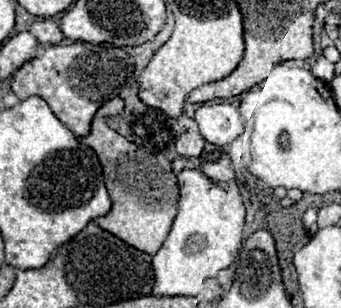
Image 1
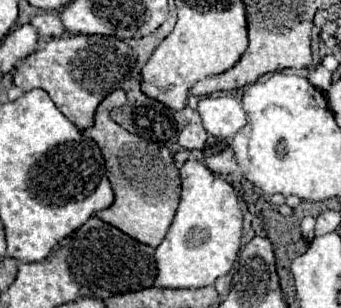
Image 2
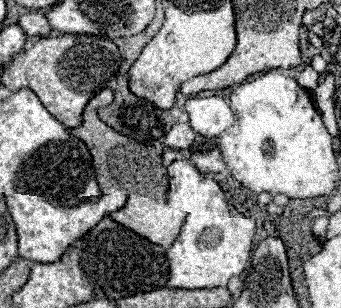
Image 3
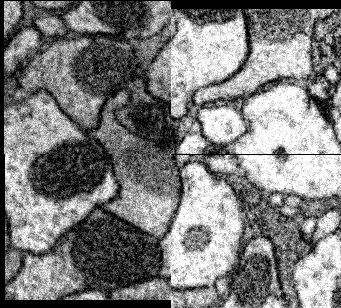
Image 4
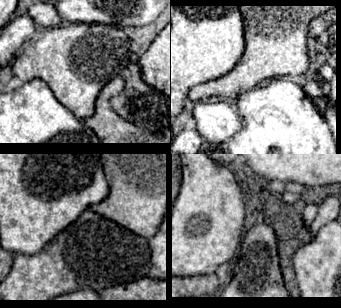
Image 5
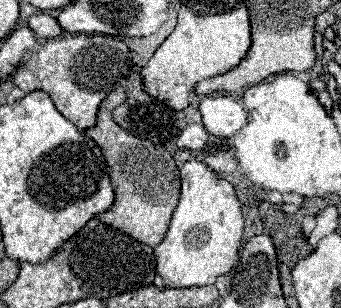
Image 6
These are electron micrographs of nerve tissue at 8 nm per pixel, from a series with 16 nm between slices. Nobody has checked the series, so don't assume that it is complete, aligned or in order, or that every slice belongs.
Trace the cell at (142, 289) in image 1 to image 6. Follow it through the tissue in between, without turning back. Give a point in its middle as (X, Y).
(99, 262)

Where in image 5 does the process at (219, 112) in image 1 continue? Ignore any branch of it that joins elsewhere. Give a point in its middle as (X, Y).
(217, 121)

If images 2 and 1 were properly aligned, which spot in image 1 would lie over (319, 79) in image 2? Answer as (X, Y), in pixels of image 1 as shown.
(321, 71)

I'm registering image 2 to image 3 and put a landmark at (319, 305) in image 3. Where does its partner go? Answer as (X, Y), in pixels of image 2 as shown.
(307, 304)

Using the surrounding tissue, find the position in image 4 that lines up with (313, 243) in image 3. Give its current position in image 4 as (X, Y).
(301, 243)

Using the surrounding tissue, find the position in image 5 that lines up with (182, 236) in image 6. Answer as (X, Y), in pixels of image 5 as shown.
(183, 224)

